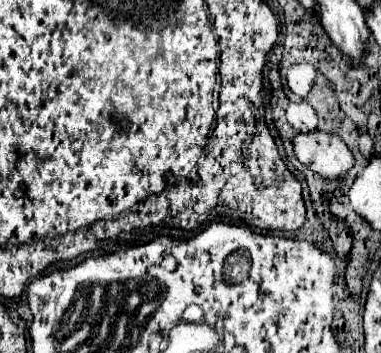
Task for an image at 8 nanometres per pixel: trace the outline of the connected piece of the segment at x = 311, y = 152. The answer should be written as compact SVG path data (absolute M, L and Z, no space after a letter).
M299 133L293 139L293 145L297 159L325 181L341 179L355 165L345 141L331 133Z

